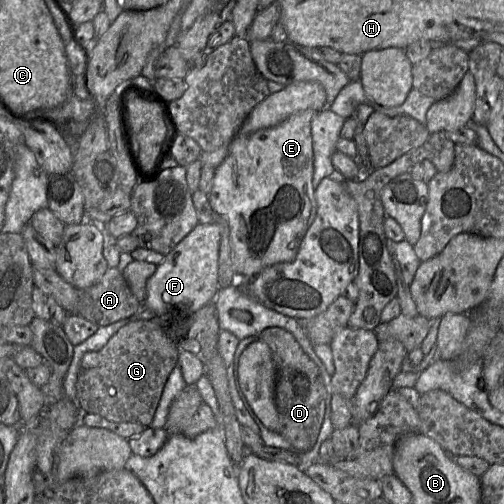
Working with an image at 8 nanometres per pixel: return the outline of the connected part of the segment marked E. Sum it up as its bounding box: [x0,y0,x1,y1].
[208,109,316,285]

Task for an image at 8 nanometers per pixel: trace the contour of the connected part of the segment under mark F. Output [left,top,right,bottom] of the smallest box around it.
[143,223,221,316]

